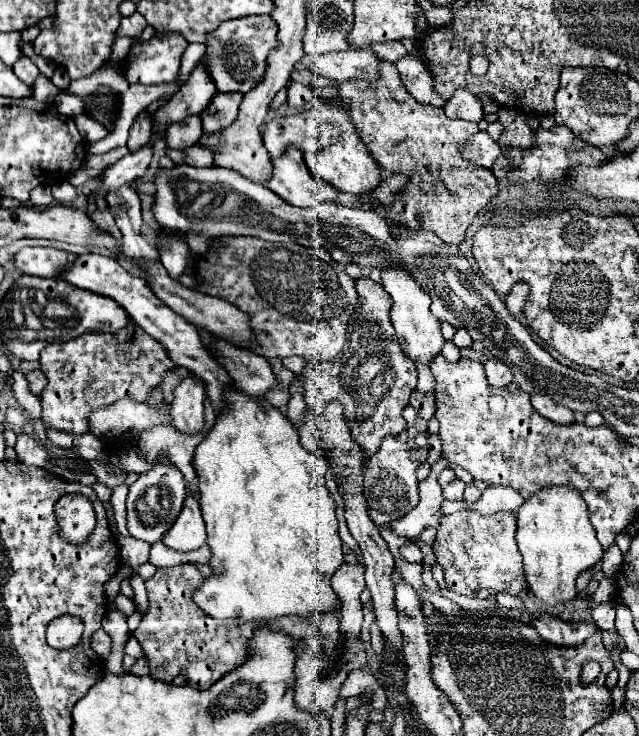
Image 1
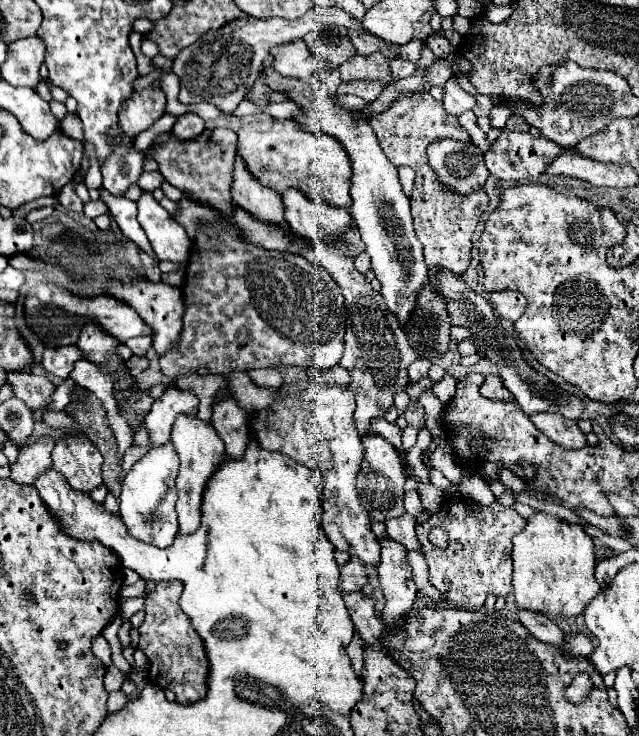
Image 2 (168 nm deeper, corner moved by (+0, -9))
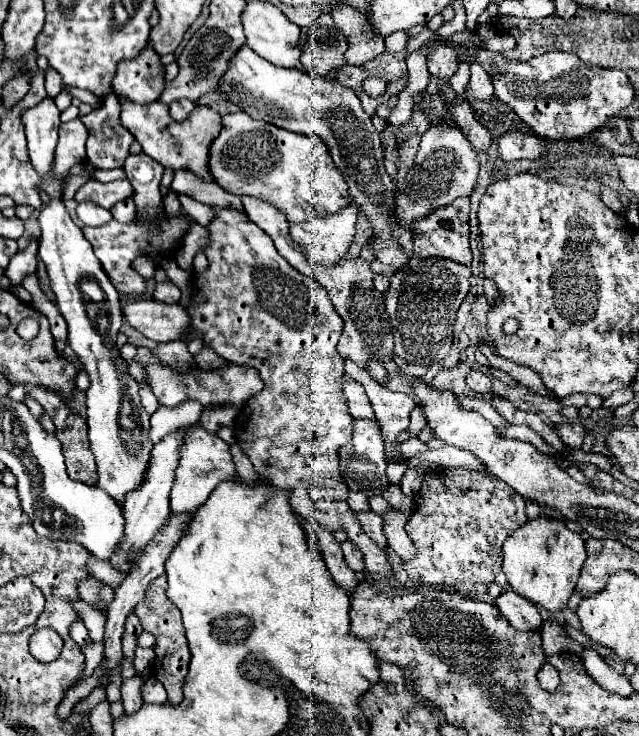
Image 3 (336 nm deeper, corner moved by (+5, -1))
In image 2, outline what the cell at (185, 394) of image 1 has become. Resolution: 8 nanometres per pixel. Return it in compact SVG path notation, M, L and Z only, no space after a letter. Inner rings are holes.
M178 414L172 426L172 444L176 454L180 456L180 474L176 478L178 524L180 524L180 534L188 536L200 528L200 506L202 506L204 486L208 482L208 476L212 476L212 472L226 458L226 454L222 440L214 432L214 428L208 422L202 422L198 416L188 416L188 414Z

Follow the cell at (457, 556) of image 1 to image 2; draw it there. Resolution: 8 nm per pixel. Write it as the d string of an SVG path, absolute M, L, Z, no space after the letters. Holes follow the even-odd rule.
M454 500L446 504L446 510L432 514L424 524L416 528L422 544L422 554L430 566L430 582L444 596L464 610L478 610L488 594L506 598L512 592L512 536L524 528L526 520L516 510L494 502L490 506L476 504L472 500ZM432 528L444 528L448 534L448 546L434 546L428 536Z

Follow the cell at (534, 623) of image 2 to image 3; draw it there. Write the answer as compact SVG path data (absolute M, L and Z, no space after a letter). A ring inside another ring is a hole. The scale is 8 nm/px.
M513 590L499 594L495 598L495 606L499 608L501 616L517 630L539 630L543 624L537 608Z

